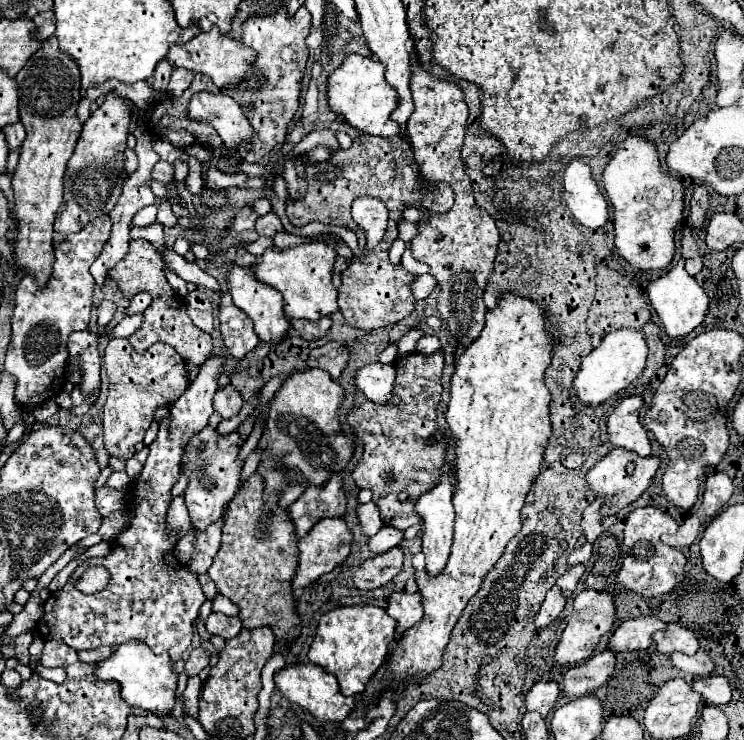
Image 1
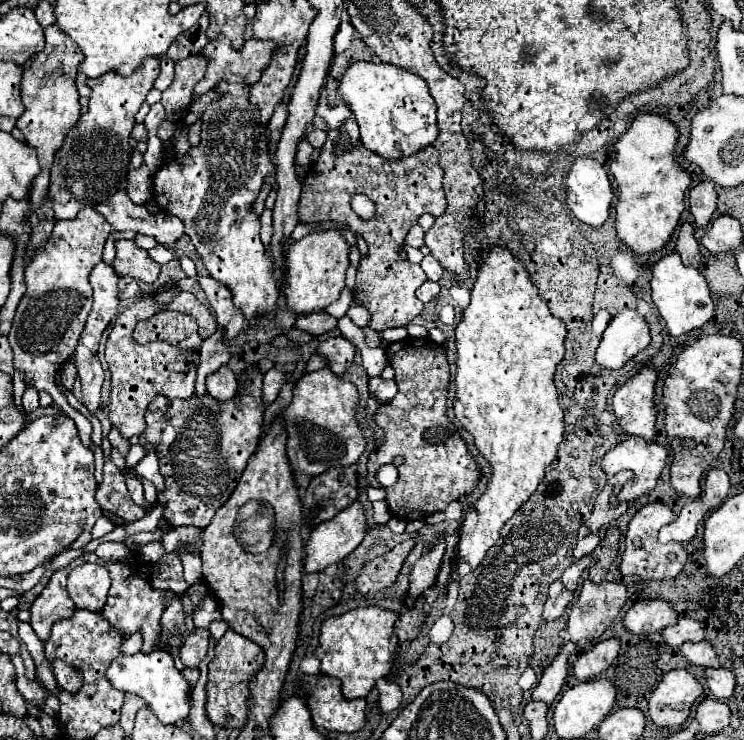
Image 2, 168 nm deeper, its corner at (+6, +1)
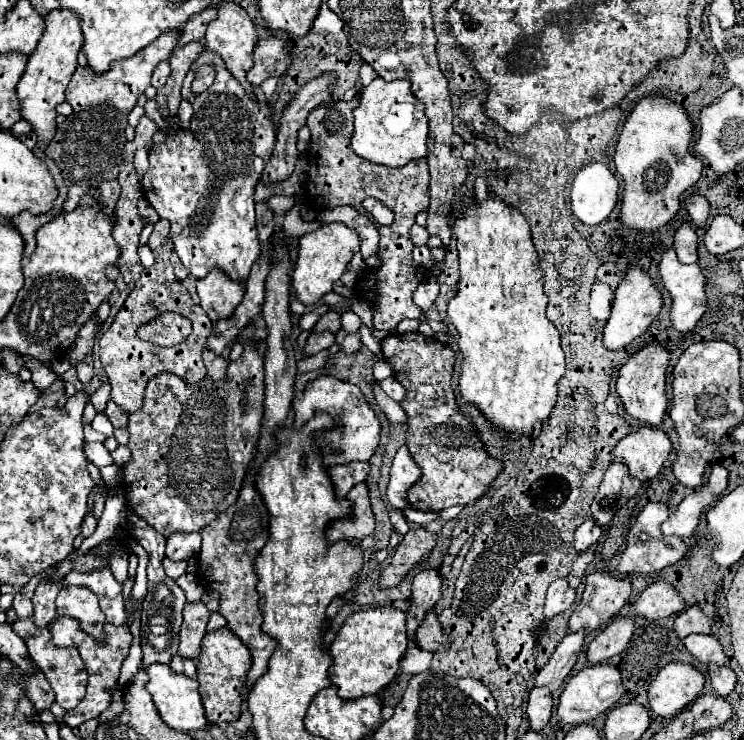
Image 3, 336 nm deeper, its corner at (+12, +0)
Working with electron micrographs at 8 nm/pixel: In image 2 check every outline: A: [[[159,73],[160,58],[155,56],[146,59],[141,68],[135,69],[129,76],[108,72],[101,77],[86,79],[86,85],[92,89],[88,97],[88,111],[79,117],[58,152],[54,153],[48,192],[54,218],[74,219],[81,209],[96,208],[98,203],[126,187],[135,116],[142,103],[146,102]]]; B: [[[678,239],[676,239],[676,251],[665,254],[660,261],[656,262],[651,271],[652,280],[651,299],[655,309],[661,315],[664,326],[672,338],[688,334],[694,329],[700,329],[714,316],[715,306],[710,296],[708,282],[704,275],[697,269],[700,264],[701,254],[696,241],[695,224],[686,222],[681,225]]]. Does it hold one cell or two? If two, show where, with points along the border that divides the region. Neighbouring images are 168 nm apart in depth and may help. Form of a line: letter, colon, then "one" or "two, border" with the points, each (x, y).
A: one
B: two, border (676, 249), (680, 260), (684, 264), (696, 267)

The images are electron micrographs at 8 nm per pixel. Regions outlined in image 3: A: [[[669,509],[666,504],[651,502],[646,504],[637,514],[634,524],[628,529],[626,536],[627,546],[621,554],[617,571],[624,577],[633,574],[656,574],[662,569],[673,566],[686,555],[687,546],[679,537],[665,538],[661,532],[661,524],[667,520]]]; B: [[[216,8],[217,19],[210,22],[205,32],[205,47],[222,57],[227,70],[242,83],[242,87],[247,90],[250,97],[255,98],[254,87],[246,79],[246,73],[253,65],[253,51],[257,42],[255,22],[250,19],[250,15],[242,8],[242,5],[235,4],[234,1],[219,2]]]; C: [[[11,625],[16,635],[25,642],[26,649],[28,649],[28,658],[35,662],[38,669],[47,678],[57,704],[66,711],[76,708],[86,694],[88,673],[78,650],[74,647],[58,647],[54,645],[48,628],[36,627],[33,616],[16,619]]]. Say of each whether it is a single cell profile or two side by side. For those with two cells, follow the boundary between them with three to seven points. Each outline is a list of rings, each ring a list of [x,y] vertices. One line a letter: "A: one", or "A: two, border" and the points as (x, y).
A: one
B: one
C: one

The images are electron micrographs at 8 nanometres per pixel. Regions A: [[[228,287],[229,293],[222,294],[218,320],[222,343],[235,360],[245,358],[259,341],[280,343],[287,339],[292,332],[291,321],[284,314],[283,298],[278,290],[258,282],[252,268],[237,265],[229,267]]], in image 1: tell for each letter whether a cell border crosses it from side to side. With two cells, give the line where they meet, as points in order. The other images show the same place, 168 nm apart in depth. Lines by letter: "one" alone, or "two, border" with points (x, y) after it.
A: two, border (229, 292), (233, 303), (252, 322), (253, 331), (259, 340)

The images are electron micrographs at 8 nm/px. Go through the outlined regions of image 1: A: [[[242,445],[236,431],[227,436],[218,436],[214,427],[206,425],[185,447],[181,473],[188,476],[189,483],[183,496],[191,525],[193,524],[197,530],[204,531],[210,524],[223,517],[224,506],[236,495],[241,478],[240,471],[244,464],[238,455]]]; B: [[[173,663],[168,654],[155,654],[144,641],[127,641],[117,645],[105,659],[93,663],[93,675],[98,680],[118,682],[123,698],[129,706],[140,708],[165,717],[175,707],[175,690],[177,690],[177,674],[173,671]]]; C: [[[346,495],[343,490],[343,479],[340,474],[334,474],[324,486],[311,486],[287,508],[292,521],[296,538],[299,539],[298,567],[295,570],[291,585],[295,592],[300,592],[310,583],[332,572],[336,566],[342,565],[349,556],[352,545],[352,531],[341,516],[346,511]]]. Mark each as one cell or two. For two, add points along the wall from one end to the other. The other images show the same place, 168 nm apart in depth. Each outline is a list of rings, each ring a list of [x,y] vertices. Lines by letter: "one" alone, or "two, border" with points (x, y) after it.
A: one
B: one
C: two, border (340, 517), (322, 518), (305, 535), (298, 538)

